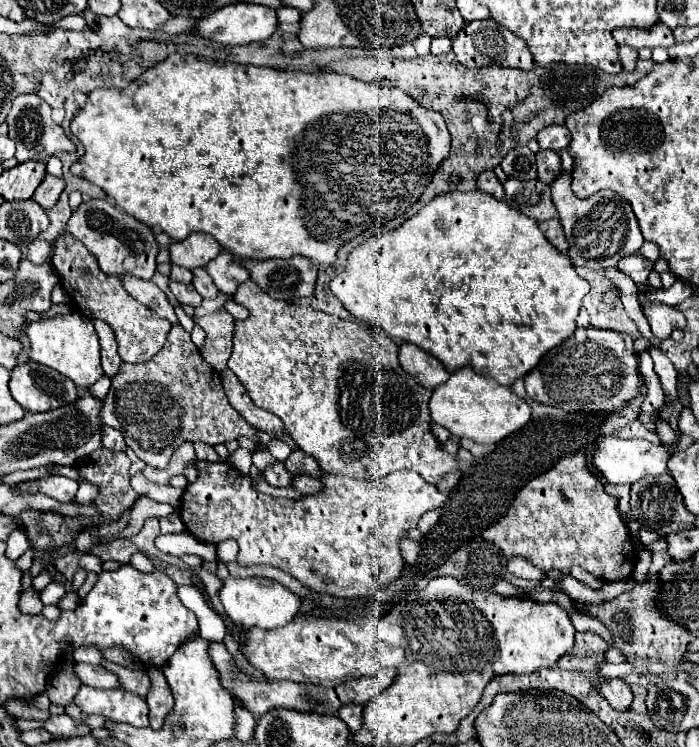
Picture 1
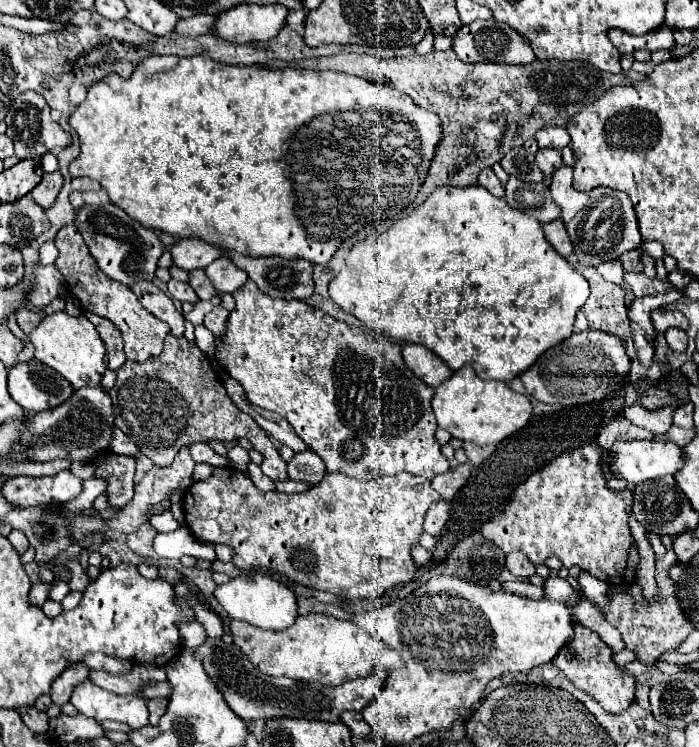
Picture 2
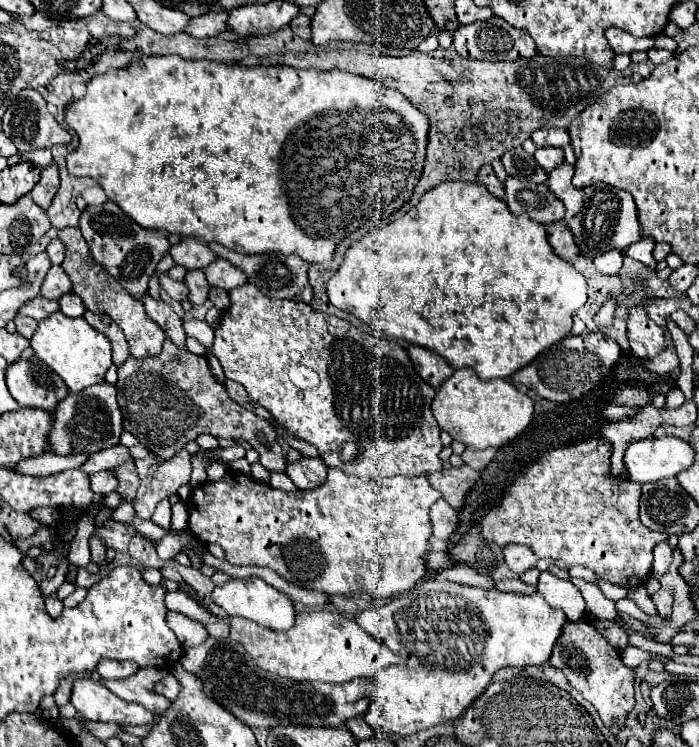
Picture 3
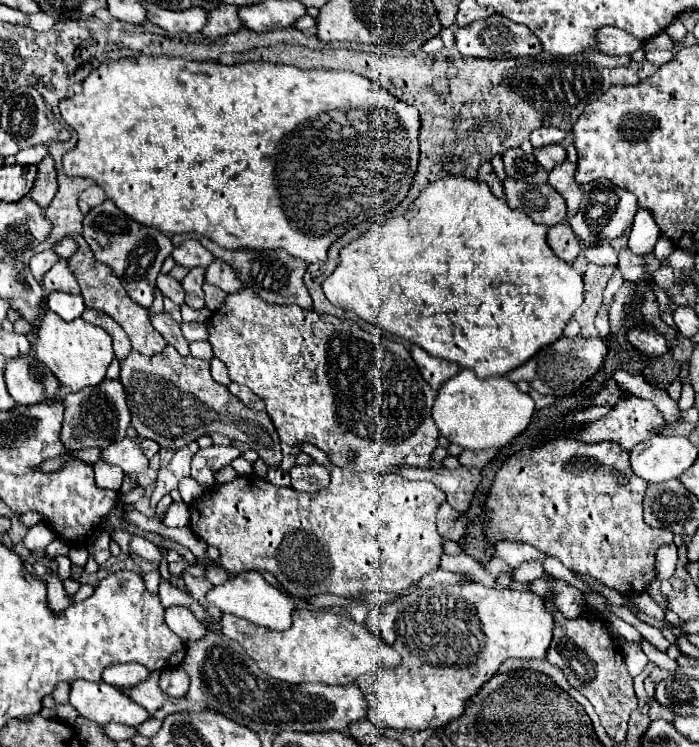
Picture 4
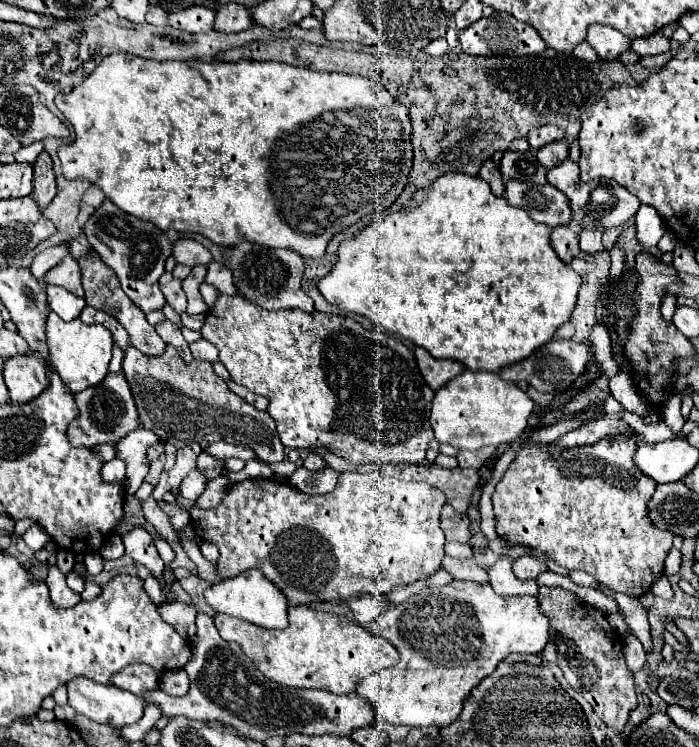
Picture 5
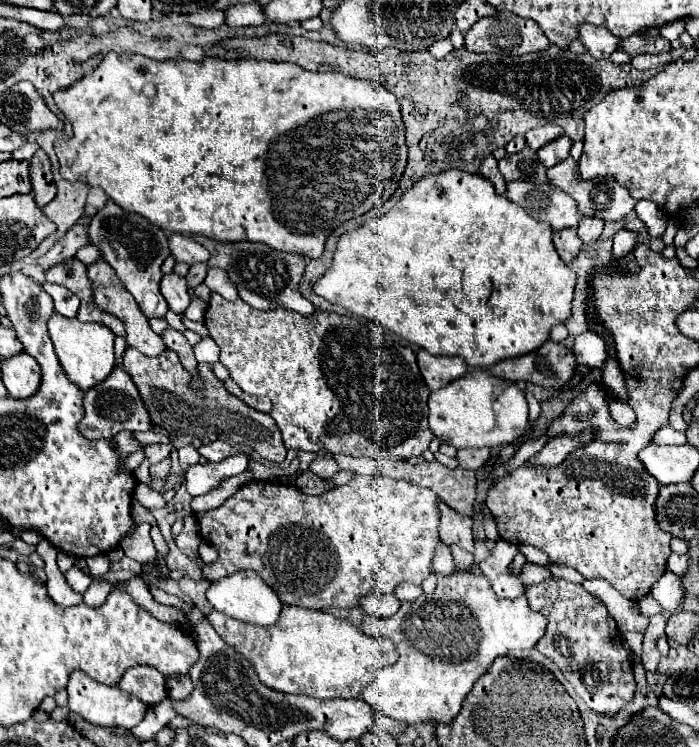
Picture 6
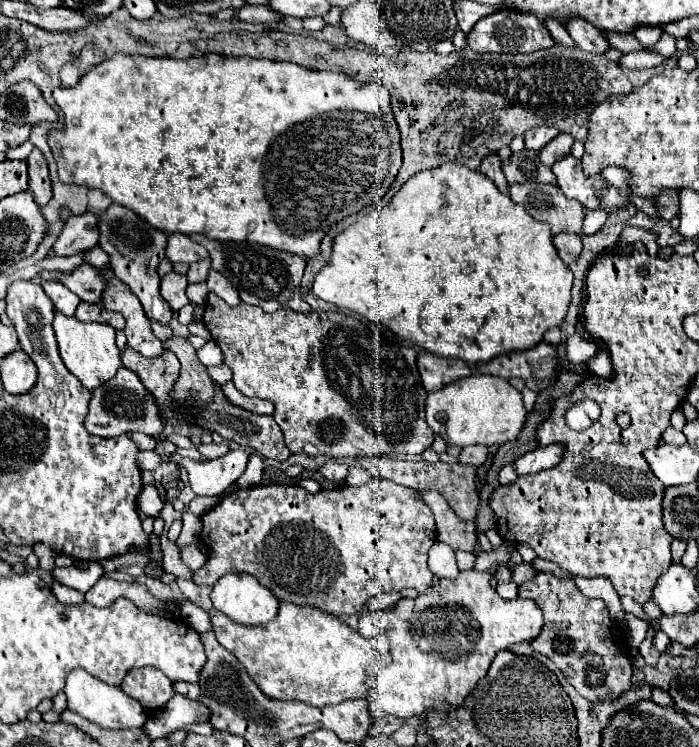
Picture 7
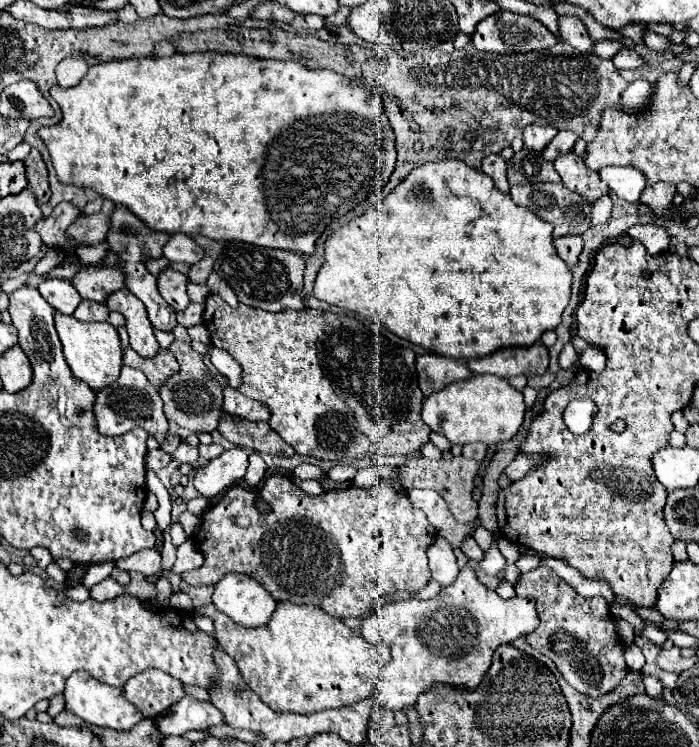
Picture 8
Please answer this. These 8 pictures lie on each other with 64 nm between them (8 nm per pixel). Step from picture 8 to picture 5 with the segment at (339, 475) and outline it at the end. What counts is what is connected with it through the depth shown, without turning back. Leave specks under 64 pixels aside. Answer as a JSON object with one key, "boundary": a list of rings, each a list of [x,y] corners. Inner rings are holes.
{"boundary":[[[310,452],[310,454],[308,454],[308,458],[304,460],[304,468],[312,470],[312,472],[318,472],[318,470],[324,470],[324,468],[328,468],[328,466],[326,466],[326,462],[324,462],[318,454]]]}

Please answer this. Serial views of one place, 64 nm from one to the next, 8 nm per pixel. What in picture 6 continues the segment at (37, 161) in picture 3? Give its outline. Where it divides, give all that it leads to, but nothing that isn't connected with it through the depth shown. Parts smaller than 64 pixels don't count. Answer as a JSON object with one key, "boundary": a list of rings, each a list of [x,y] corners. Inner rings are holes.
{"boundary":[[[28,140],[22,148],[18,148],[18,150],[12,152],[12,158],[14,158],[14,160],[30,160],[36,150],[38,150],[38,144],[32,142],[32,140]]]}

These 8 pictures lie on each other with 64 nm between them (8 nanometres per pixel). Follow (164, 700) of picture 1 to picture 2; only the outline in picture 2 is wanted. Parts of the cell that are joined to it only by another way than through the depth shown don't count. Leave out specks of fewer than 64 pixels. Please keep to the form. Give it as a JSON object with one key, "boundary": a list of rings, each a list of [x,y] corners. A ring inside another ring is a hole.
{"boundary":[[[152,698],[148,702],[148,710],[150,710],[150,724],[156,726],[160,722],[160,716],[166,712],[166,706],[168,706],[168,700],[162,700],[162,698]]]}

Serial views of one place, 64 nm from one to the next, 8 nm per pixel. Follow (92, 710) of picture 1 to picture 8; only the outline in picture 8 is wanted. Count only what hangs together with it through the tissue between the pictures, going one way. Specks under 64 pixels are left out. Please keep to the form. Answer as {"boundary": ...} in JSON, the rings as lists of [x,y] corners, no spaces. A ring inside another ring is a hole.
{"boundary":[[[84,670],[74,672],[66,680],[64,698],[66,698],[66,710],[72,712],[74,716],[82,718],[86,724],[92,724],[92,726],[114,728],[114,730],[130,730],[134,724],[138,724],[142,720],[140,712],[136,712],[136,708],[132,708],[132,704],[128,704],[124,692],[120,688],[100,684],[98,680],[88,676],[88,672],[84,672]]]}

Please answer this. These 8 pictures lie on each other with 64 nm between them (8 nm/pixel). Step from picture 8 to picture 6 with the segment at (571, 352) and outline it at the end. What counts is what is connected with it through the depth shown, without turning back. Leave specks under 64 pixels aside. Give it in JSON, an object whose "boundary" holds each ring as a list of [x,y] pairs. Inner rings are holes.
{"boundary":[[[596,332],[576,336],[574,346],[572,346],[572,354],[576,356],[578,364],[586,364],[586,366],[592,366],[592,368],[600,368],[600,364],[608,356],[604,340]]]}

